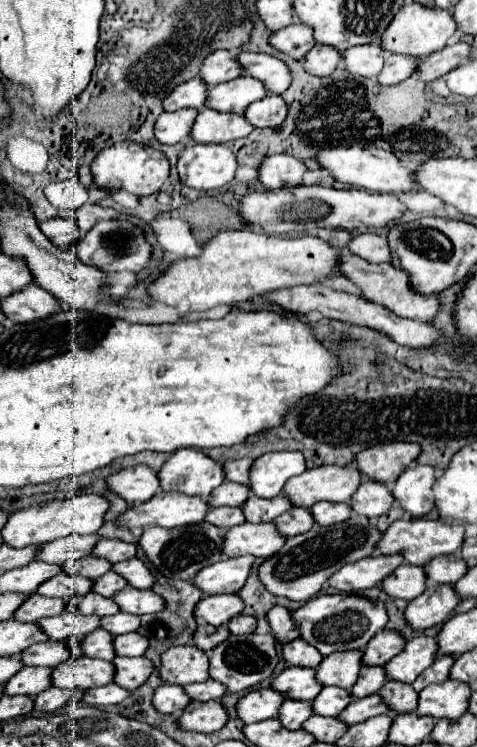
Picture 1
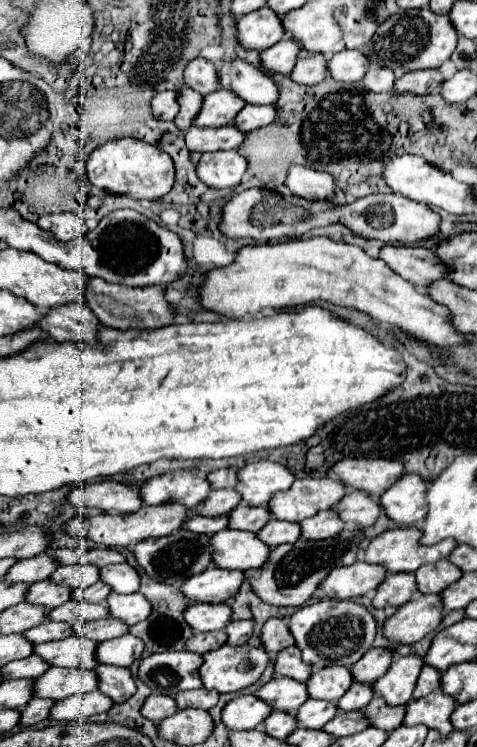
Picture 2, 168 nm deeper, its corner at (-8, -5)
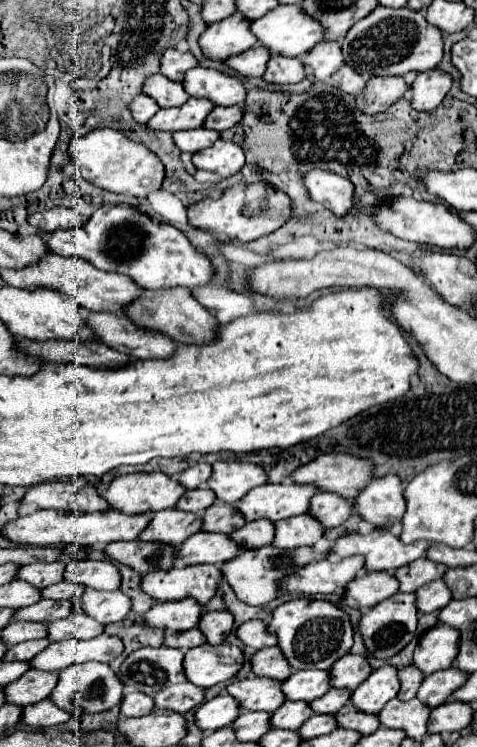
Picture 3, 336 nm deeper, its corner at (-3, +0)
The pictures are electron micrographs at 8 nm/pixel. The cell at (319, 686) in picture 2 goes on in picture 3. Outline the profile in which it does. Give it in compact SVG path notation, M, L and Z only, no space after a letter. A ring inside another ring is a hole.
M303 669L283 681L283 693L291 701L311 703L323 697L329 689L331 689L331 677L327 675L327 671L319 669Z

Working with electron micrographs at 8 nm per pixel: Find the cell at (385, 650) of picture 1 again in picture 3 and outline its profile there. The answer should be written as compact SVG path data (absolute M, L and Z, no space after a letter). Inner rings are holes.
M343 655L331 669L331 685L333 687L345 687L345 689L355 689L367 675L371 675L371 665L363 655Z

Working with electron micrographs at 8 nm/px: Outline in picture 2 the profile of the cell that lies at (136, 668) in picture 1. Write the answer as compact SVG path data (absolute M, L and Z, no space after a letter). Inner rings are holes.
M98 664L94 672L98 676L98 690L104 692L108 698L112 698L114 704L126 702L136 692L136 684L128 668Z

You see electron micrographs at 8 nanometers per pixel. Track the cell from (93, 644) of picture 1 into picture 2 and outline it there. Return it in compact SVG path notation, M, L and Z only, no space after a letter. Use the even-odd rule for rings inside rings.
M70 636L56 642L36 644L34 654L38 654L50 666L68 666L68 668L80 666L92 670L96 666L96 660L92 660L92 648L96 648L96 642Z

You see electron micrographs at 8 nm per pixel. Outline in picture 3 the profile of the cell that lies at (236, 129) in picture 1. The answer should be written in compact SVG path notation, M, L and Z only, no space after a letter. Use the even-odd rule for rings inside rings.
M199 127L199 129L191 129L191 131L175 131L173 133L175 145L181 151L187 151L187 153L195 153L195 151L207 149L219 137L221 137L219 131L213 131L213 129L207 129L207 127Z

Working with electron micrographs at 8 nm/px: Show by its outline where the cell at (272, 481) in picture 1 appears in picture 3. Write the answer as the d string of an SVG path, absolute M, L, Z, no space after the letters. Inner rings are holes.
M217 461L213 463L213 475L207 481L217 499L225 503L239 503L251 489L269 483L269 475L261 465L241 461Z

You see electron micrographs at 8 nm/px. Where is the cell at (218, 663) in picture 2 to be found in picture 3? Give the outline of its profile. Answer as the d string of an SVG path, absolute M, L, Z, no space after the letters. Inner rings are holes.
M221 643L221 645L199 645L187 651L183 667L185 675L193 685L213 687L217 683L231 681L237 671L243 667L245 655L239 647Z

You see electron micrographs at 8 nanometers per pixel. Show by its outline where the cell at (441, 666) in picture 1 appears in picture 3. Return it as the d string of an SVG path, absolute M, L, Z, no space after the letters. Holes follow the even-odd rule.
M409 665L409 667L403 667L399 669L399 681L401 681L401 691L399 691L399 699L413 699L423 683L425 675L419 673L419 669L415 665Z

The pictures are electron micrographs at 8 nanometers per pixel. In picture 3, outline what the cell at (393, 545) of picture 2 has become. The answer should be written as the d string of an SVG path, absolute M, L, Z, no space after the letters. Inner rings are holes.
M373 529L367 535L349 533L337 541L333 541L333 555L351 557L365 555L367 571L389 571L393 573L397 567L403 567L427 553L431 543L417 541L405 545L397 535L387 529Z

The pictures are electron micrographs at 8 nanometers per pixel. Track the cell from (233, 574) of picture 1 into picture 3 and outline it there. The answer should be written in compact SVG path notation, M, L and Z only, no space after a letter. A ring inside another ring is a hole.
M201 563L147 573L143 575L141 589L159 601L179 601L195 597L201 605L205 605L217 593L221 579L223 573L217 565Z

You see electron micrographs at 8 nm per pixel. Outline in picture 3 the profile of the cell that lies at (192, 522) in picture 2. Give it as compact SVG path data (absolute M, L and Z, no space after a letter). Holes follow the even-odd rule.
M163 509L157 511L147 525L147 529L139 535L139 539L151 539L159 543L181 545L191 535L199 533L203 527L201 513L187 513L177 509Z

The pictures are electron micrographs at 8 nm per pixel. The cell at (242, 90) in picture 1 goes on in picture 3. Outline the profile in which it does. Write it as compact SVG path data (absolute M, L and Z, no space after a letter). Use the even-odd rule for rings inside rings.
M191 97L181 107L161 109L155 119L151 119L147 125L153 131L181 131L181 129L197 129L203 127L207 115L215 109L213 103L207 103L207 99L195 99Z

